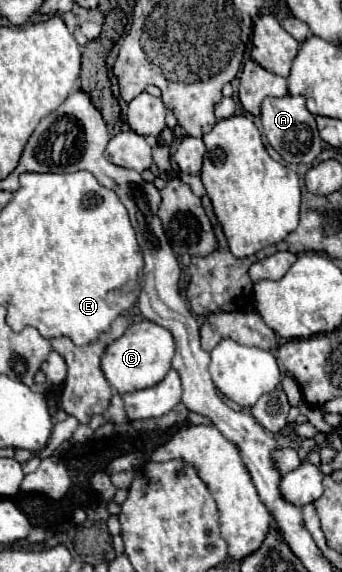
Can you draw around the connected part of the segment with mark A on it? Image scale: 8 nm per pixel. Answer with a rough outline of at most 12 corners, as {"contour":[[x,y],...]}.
{"contour":[[303,96],[265,98],[261,124],[291,164],[323,150]]}

